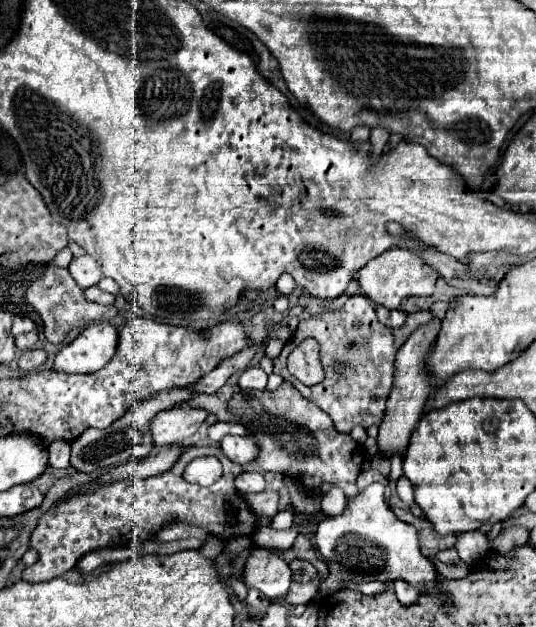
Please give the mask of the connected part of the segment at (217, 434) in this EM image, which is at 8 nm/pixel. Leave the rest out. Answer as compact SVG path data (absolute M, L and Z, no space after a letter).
M213 423L207 429L207 435L211 441L221 441L225 435L247 435L247 429L243 429L243 425L235 425L235 423Z

